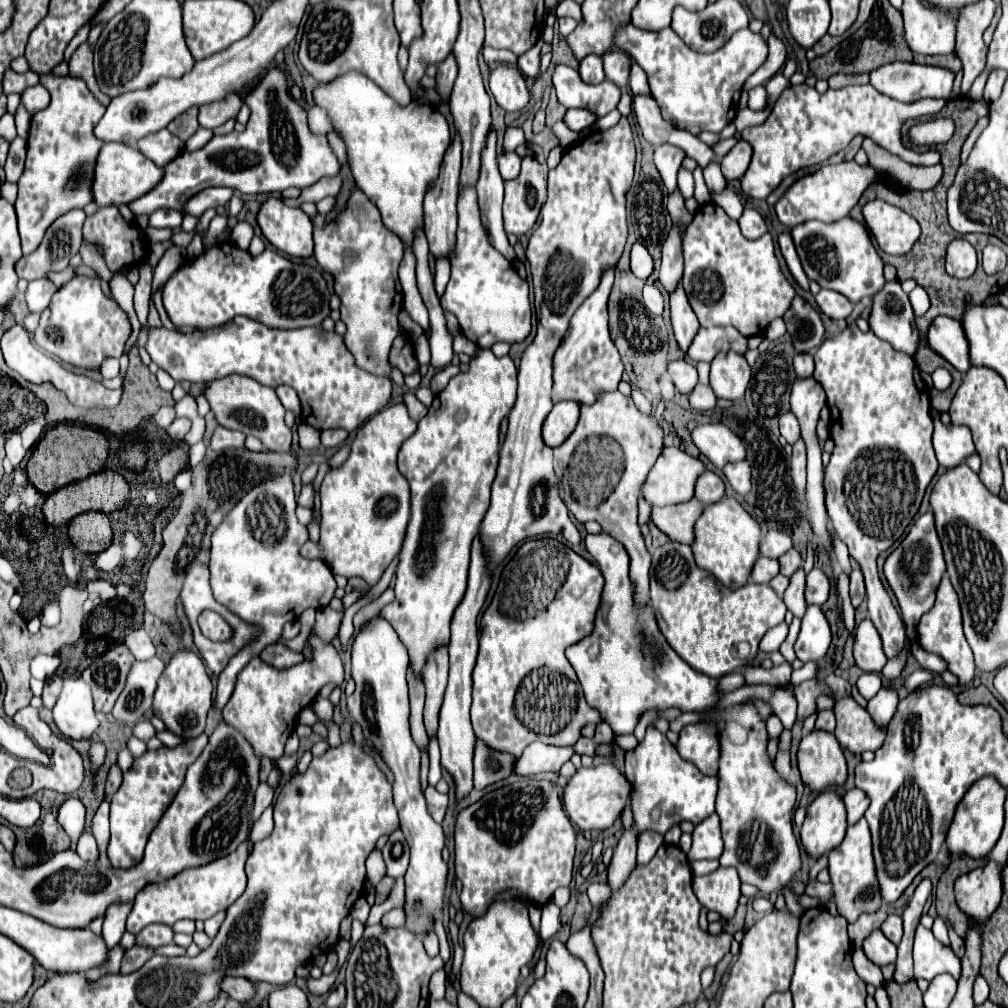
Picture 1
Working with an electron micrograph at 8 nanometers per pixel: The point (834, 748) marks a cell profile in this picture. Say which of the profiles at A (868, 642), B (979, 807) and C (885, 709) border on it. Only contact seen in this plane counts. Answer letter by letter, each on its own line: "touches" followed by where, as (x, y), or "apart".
A: apart
B: apart
C: apart

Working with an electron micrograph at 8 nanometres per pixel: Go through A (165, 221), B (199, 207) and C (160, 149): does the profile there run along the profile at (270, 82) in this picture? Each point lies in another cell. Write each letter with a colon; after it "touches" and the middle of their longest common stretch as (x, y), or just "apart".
A: touches (155, 211)
B: touches (216, 186)
C: touches (175, 158)

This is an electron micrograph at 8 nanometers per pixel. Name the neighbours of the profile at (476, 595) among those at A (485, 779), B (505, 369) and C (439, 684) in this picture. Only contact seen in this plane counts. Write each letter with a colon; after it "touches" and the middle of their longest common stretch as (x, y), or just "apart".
A: touches (472, 763)
B: touches (464, 592)
C: touches (444, 692)

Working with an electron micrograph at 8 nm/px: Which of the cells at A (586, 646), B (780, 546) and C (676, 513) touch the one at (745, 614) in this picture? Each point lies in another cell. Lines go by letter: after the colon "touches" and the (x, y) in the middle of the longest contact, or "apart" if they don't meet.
A: touches (675, 651)
B: apart
C: touches (681, 542)

